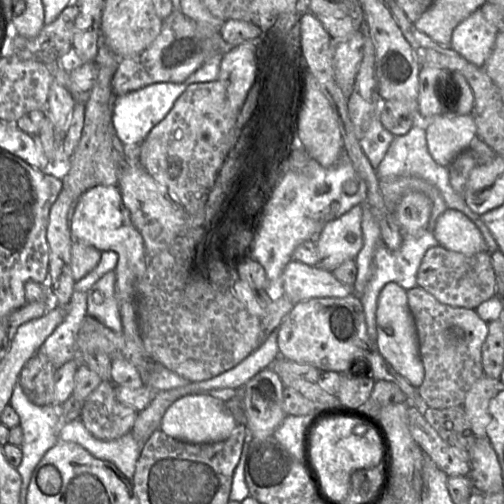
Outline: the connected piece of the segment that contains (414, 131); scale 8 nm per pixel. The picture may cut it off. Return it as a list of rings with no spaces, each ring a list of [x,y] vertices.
[[[417,123],[406,135],[395,136],[376,171],[379,180],[391,179],[398,176],[412,176],[427,181],[439,190],[448,209],[463,213],[476,225],[486,242],[488,253],[492,253],[498,249],[494,237],[480,216],[473,213],[466,205],[464,199],[452,188],[448,167],[439,165],[431,157],[426,143],[425,123]]]

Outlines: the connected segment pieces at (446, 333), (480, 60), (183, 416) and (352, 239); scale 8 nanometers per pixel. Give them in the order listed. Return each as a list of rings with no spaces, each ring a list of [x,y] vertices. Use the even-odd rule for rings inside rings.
[[[418,286],[406,293],[425,370],[424,381],[418,387],[419,395],[430,408],[444,409],[463,405],[469,389],[484,376],[482,345],[488,335],[488,323],[479,317],[475,309],[443,304]]]
[[[478,9],[454,29],[450,48],[476,66],[484,67],[498,32]]]
[[[196,394],[175,401],[166,410],[160,424],[160,429],[166,435],[192,444],[209,444],[227,440],[235,427],[235,418],[226,402],[209,395]]]
[[[356,205],[324,226],[315,242],[319,268],[332,272],[342,263],[356,258],[364,244],[362,212],[363,206]]]

